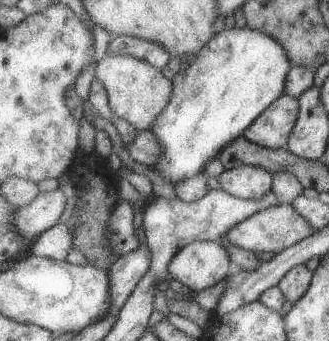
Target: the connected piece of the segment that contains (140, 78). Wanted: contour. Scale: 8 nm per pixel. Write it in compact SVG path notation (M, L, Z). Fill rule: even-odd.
M111 55L101 61L97 78L105 82L109 91L111 109L121 119L127 119L139 131L153 131L157 127L157 119L167 111L176 94L174 81L165 77L162 69L157 69L144 59L129 55Z

